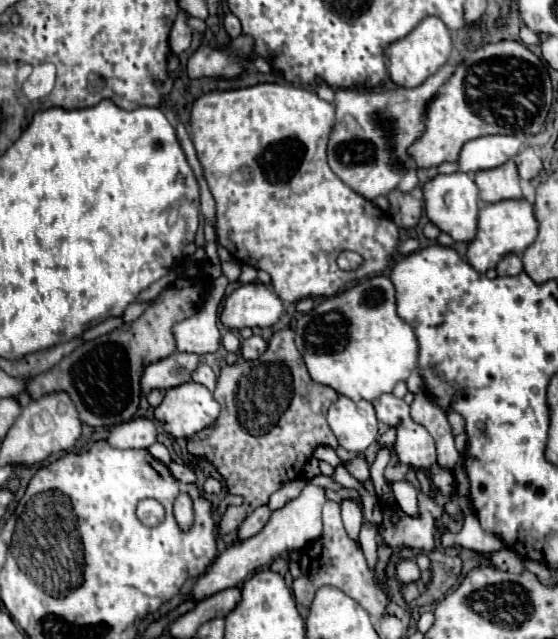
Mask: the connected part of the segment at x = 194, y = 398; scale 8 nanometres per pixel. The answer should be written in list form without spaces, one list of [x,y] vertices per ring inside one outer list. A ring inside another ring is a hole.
[[[190,381],[166,391],[162,403],[154,409],[154,419],[172,437],[192,437],[208,429],[220,413],[212,393]]]

